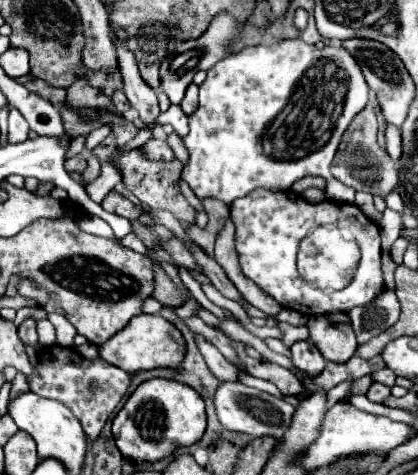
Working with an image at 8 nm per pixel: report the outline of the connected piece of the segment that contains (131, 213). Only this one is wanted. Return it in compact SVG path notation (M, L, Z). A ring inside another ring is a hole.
M109 192L107 198L101 202L103 210L111 212L111 214L117 214L117 216L123 216L127 220L135 220L141 216L141 208L137 208L135 204L131 204L129 200L125 200L119 192Z

